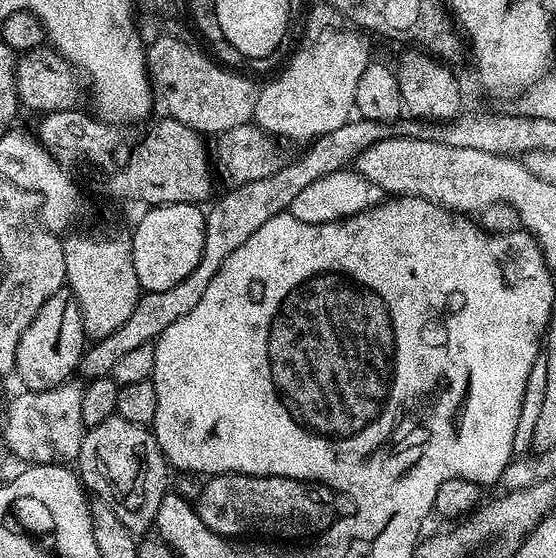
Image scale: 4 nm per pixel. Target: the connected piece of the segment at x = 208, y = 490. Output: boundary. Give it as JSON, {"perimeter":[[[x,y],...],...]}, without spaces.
{"perimeter":[[[212,475],[206,480],[207,483],[199,491],[199,500],[194,501],[193,510],[197,518],[206,525],[208,530],[218,535],[226,535],[228,537],[263,537],[259,535],[280,535],[280,540],[283,541],[303,541],[295,539],[303,539],[306,535],[308,537],[315,537],[321,531],[330,526],[333,522],[333,495],[328,488],[317,484],[309,483],[306,479],[290,479],[289,477],[277,477],[276,475]]]}

